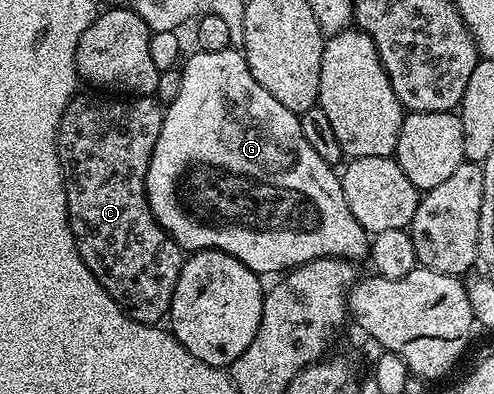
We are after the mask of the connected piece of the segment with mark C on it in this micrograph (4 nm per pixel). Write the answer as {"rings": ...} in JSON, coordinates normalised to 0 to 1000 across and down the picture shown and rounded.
{"rings":[[[202,241],[211,246],[194,246],[188,256],[178,246],[162,244],[148,244],[146,259],[134,272],[134,282],[121,305],[121,330],[113,335],[113,381],[121,396],[121,424],[130,431],[130,482],[134,485],[134,515],[138,518],[138,563],[154,609],[154,635],[166,647],[174,678],[182,678],[190,708],[198,708],[204,728],[241,769],[245,784],[261,805],[269,805],[273,815],[287,817],[289,825],[312,825],[330,817],[330,805],[334,812],[342,802],[352,728],[360,718],[360,698],[368,688],[377,660],[374,645],[368,640],[360,614],[316,561],[316,551],[308,543],[308,528],[300,520],[300,497],[296,495],[296,434],[304,424],[304,404],[312,393],[312,373],[320,363],[320,343],[328,332],[332,277],[324,256],[308,241],[267,241],[257,251],[243,251],[251,256],[233,256],[227,249],[233,244],[227,241]]]}

